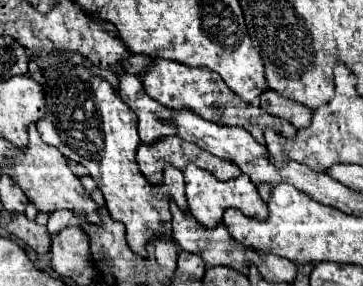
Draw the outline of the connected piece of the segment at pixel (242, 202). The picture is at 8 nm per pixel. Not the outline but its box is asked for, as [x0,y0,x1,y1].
[185,164,267,228]

